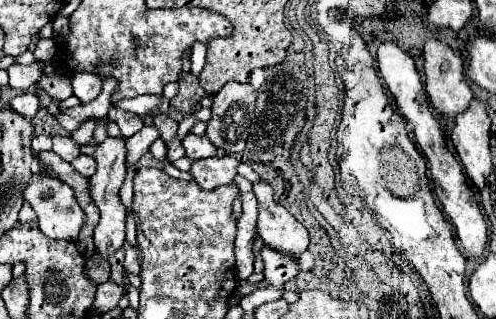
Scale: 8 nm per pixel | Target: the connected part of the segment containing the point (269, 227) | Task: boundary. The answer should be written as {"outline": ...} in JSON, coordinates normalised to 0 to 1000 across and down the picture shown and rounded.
{"outline":[[[536,571],[512,577],[512,608],[520,621],[520,740],[532,771],[569,790],[577,803],[601,809],[625,765],[621,721],[560,633],[552,633],[548,583]]]}

